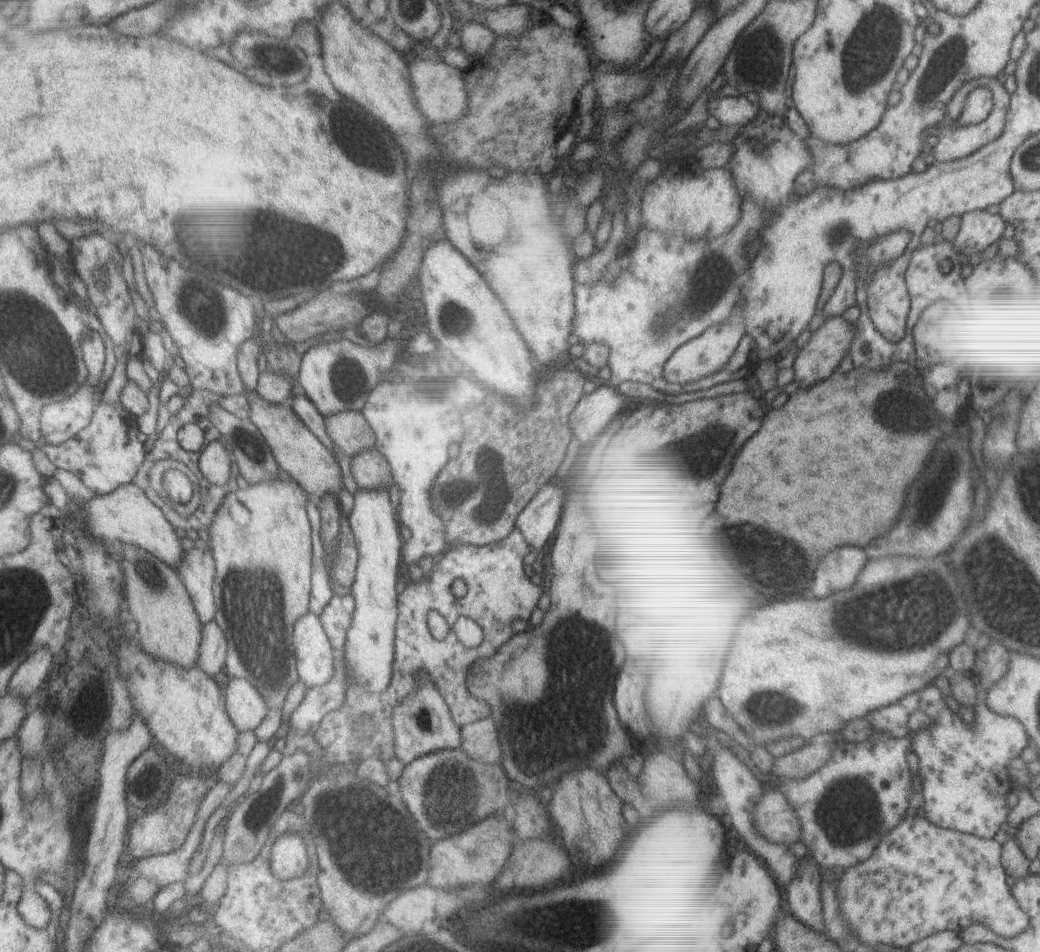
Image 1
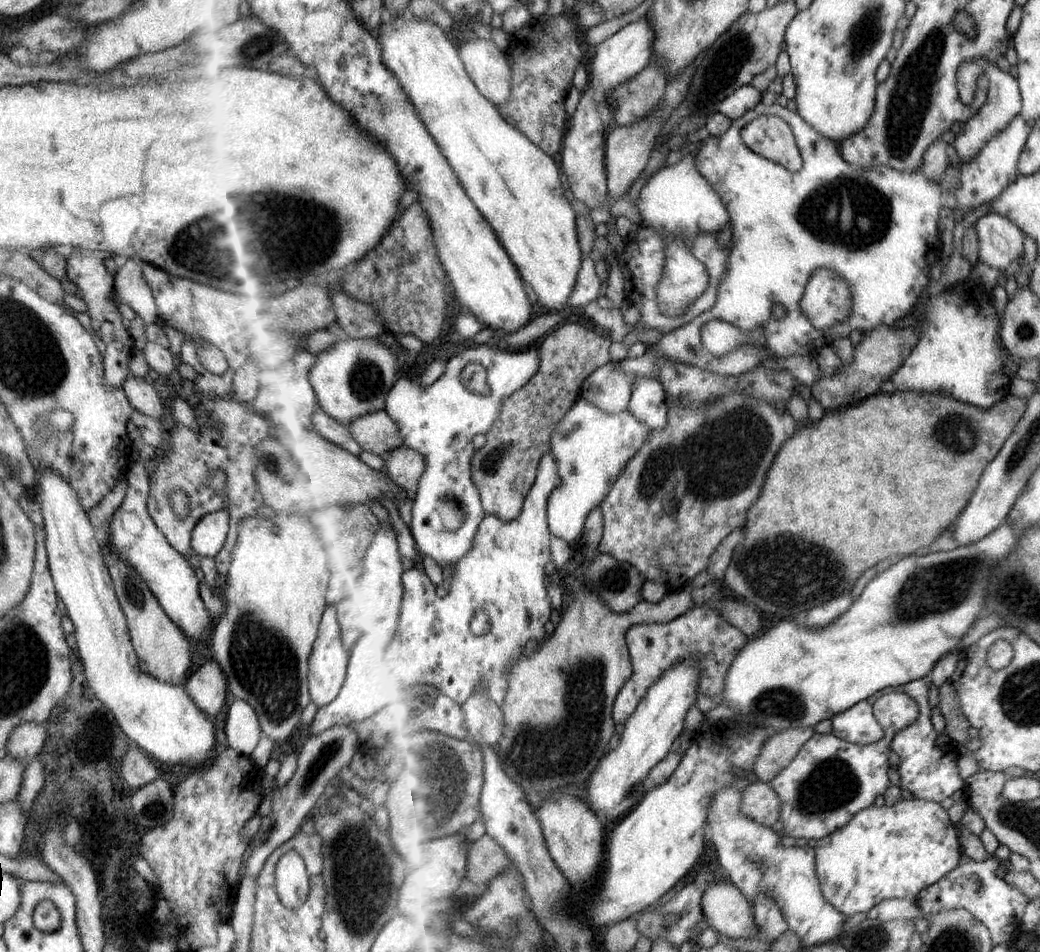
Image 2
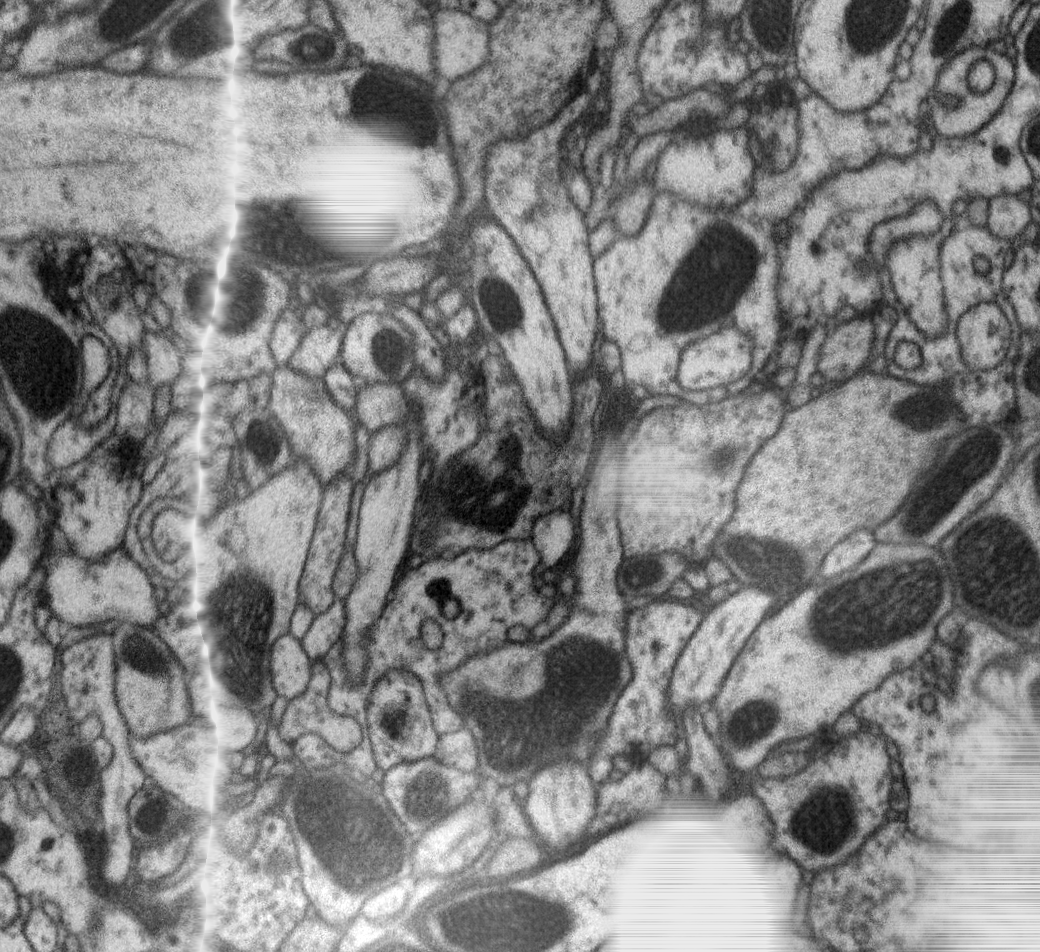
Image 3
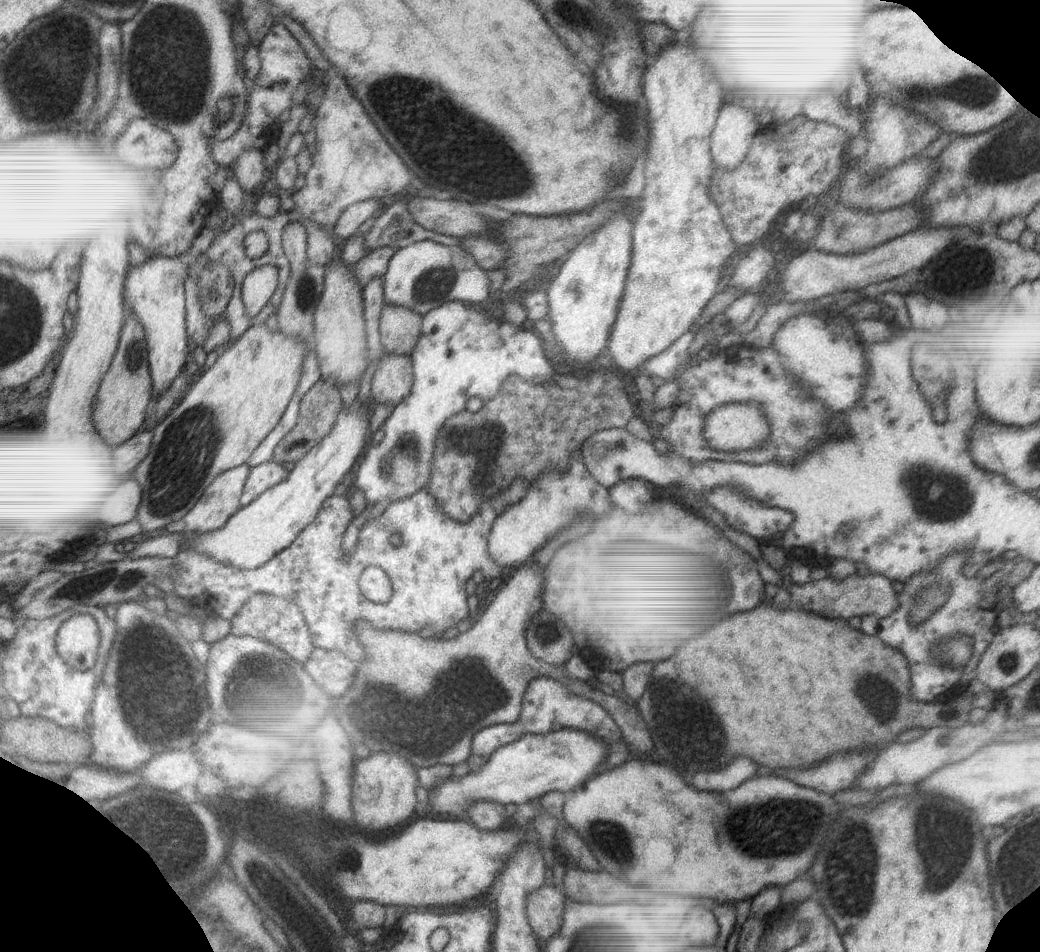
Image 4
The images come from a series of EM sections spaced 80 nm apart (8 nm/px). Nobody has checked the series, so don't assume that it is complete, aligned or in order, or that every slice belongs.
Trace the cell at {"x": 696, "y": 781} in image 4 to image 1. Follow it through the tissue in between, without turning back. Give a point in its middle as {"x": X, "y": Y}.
{"x": 839, "y": 571}

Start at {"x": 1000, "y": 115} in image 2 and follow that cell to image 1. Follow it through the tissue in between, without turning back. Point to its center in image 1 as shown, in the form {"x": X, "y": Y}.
{"x": 956, "y": 144}

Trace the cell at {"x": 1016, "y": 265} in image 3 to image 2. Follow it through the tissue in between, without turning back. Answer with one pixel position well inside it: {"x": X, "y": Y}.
{"x": 1026, "y": 325}

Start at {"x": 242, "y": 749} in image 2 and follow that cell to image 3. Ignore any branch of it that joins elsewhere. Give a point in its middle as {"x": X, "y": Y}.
{"x": 237, "y": 727}

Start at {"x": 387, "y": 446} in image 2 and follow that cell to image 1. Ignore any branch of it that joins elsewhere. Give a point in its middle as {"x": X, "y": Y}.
{"x": 350, "y": 433}

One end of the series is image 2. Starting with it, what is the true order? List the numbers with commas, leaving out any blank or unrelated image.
2, 4, 1, 3

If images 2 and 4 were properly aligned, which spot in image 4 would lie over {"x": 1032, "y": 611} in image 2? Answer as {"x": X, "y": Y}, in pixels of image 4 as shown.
{"x": 856, "y": 895}

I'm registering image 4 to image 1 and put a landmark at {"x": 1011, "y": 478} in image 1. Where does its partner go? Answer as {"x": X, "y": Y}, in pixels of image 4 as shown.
{"x": 917, "y": 787}

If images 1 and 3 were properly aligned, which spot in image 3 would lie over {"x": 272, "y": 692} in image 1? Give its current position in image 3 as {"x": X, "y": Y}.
{"x": 253, "y": 714}

